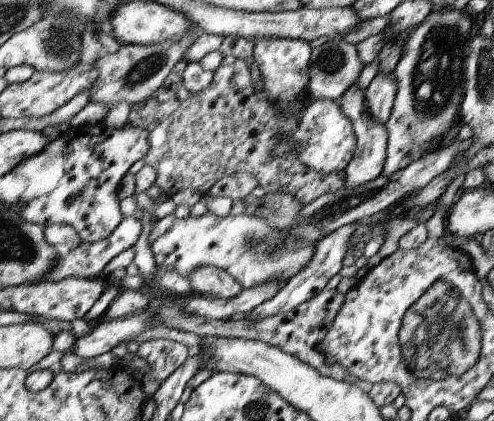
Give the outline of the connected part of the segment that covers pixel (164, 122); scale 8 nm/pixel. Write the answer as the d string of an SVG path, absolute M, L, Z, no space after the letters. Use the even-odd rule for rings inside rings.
M185 60L177 62L161 88L129 112L129 124L149 132L149 150L143 162L157 170L155 184L161 188L161 194L171 198L183 188L193 188L197 194L205 194L217 180L235 172L247 172L257 176L265 194L281 192L293 196L303 182L309 180L307 174L311 168L301 166L297 150L279 158L271 158L269 152L279 144L275 132L287 134L281 142L287 142L293 136L297 130L297 116L279 116L275 106L269 104L261 80L255 86L261 88L259 92L253 84L241 92L233 88L229 84L229 78L233 76L231 66L219 66L213 72L213 82L205 90L189 92L183 84L185 68Z

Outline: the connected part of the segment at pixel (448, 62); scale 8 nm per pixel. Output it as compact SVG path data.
M431 10L431 14L407 38L403 38L401 58L391 72L397 90L391 116L385 122L387 152L381 176L389 178L437 148L441 136L451 128L453 120L457 120L463 100L463 62L471 22L473 14L467 10L453 10L447 14L443 10Z

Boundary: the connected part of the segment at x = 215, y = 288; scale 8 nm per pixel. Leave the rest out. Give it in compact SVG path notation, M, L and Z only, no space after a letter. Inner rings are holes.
M193 268L193 272L189 274L189 286L191 292L197 292L199 296L207 296L207 298L219 298L219 300L227 300L237 296L243 288L239 286L239 282L235 282L229 272L219 270L219 268Z

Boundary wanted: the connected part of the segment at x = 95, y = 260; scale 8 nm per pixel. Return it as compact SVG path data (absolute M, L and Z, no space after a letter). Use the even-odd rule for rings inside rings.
M133 216L123 218L105 240L97 240L93 244L81 242L65 256L59 256L55 268L43 280L51 282L59 282L63 278L95 280L113 256L131 248L139 240L139 234L141 234L141 222L135 220Z

